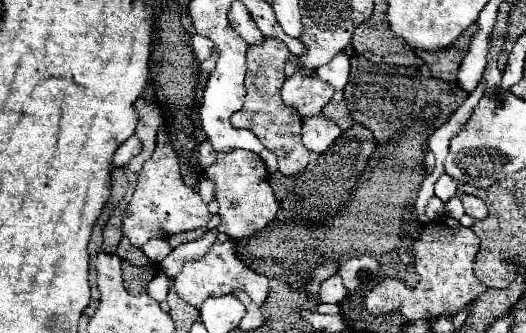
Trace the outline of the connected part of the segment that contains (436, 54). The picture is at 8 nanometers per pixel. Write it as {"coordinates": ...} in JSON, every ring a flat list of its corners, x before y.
{"coordinates":[[472,25,450,47,442,49,442,51,418,51,418,55,430,67,434,77,444,79,444,81,456,81,458,67,468,51,468,45,470,45,470,39,474,33,476,33,476,27]]}

